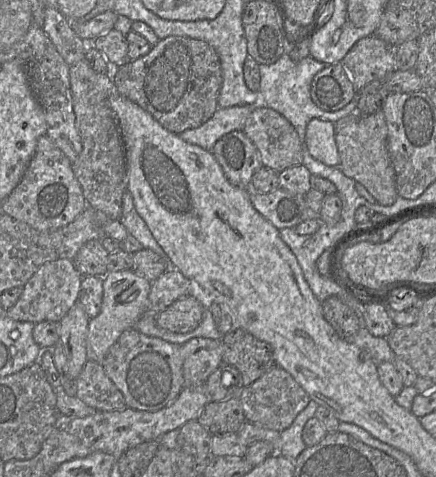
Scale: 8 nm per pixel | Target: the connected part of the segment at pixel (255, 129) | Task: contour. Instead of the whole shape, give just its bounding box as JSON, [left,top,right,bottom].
[243,106,303,173]

